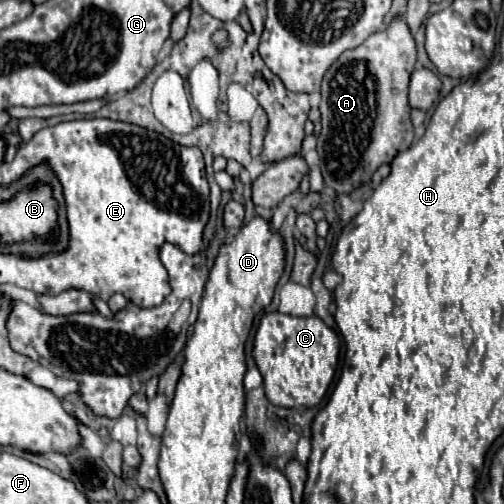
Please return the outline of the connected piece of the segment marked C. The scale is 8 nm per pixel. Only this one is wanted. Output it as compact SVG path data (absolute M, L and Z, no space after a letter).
M279 311L261 317L255 347L255 363L263 375L265 397L279 407L315 407L335 375L339 359L339 337L319 317L293 317Z

